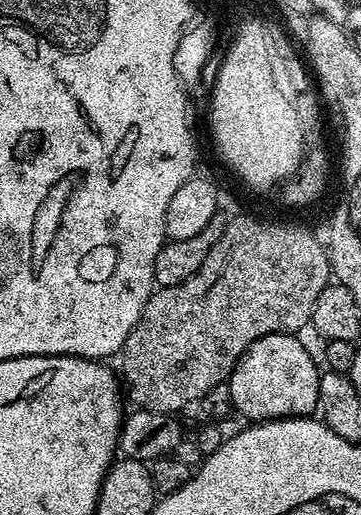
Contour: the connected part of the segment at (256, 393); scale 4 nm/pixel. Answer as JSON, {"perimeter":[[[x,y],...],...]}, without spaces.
{"perimeter":[[[293,333],[264,335],[245,351],[227,380],[234,408],[246,420],[288,419],[309,417],[318,410],[319,381],[322,372],[309,356],[309,351]]]}

